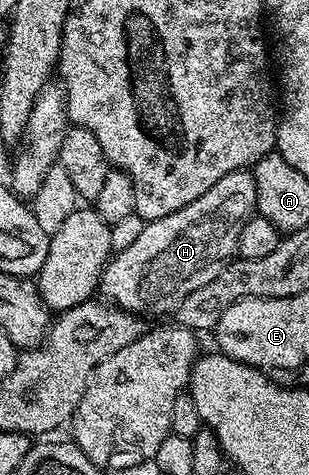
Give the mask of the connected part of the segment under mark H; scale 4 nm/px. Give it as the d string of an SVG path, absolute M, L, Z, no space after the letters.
M244 169L234 171L213 189L205 189L197 201L189 201L185 209L177 209L177 213L169 213L169 217L161 217L144 222L137 241L128 247L120 247L112 254L108 264L103 268L103 276L99 279L99 291L106 302L116 306L121 311L140 317L147 315L163 315L166 311L174 312L183 304L185 297L193 293L193 289L201 289L201 285L209 285L221 269L225 269L239 250L241 229L256 214L257 185L254 174Z

